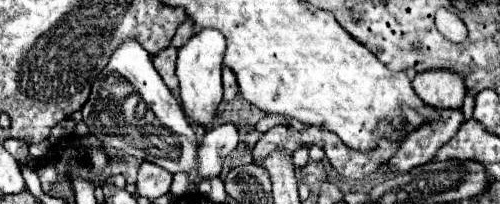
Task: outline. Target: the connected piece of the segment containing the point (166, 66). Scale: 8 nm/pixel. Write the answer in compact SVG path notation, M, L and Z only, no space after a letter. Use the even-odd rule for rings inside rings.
M168 46L166 50L162 50L158 56L152 58L154 66L158 68L158 74L162 76L162 80L166 82L166 86L170 90L178 88L178 78L176 78L176 54L178 50L174 46Z

